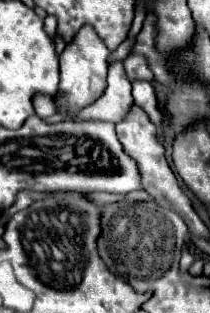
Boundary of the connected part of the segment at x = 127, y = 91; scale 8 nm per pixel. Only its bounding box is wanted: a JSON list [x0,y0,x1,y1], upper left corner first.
[77,62,133,124]

